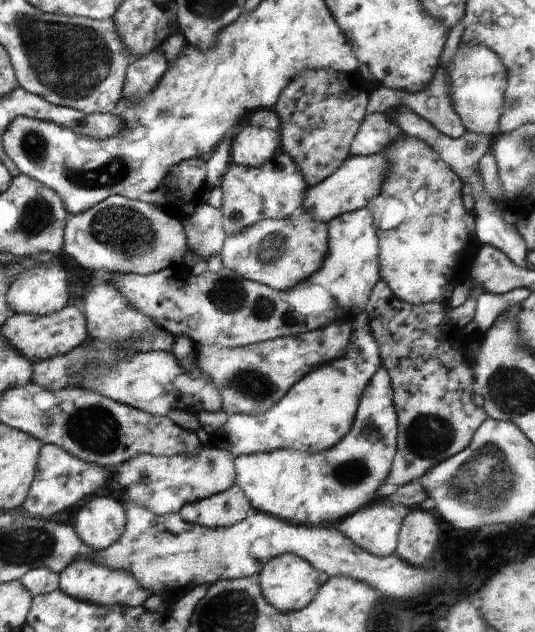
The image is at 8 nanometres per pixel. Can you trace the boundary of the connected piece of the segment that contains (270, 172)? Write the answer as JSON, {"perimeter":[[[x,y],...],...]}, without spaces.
{"perimeter":[[[278,151],[270,163],[259,168],[229,163],[223,175],[222,190],[222,227],[226,236],[245,231],[247,227],[269,219],[285,219],[302,208],[306,200],[309,184],[289,154]]]}

